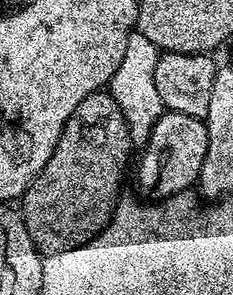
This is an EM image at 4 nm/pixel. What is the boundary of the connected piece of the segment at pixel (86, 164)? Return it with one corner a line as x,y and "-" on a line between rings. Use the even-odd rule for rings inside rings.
104,89
87,95
78,109
70,113
70,121
66,121
50,161
24,190
18,211
32,244
41,252
51,253
74,249
99,235
118,206
122,195
120,182
124,170
129,170
128,154
132,150
134,144
118,101

